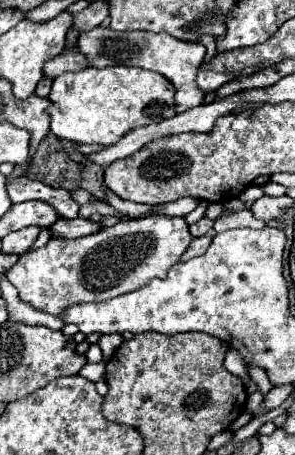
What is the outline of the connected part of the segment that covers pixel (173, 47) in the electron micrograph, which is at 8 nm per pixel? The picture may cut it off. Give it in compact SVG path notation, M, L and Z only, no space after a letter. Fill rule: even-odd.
M91 29L91 33L83 33L79 37L79 49L91 57L93 67L107 65L125 65L125 67L141 67L167 77L175 87L175 111L183 113L191 107L197 107L205 99L205 91L201 91L195 83L199 65L205 57L205 47L201 43L187 43L175 39L167 33L153 31L113 31L113 29Z

